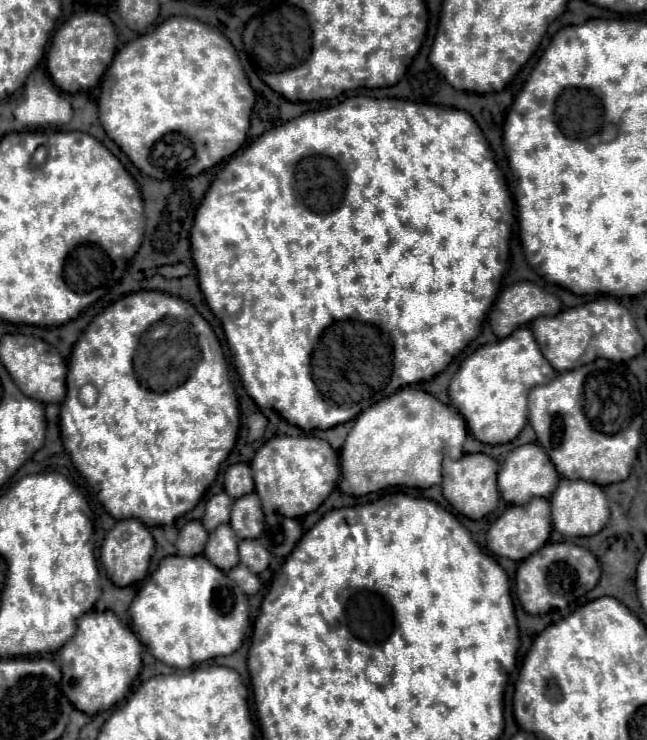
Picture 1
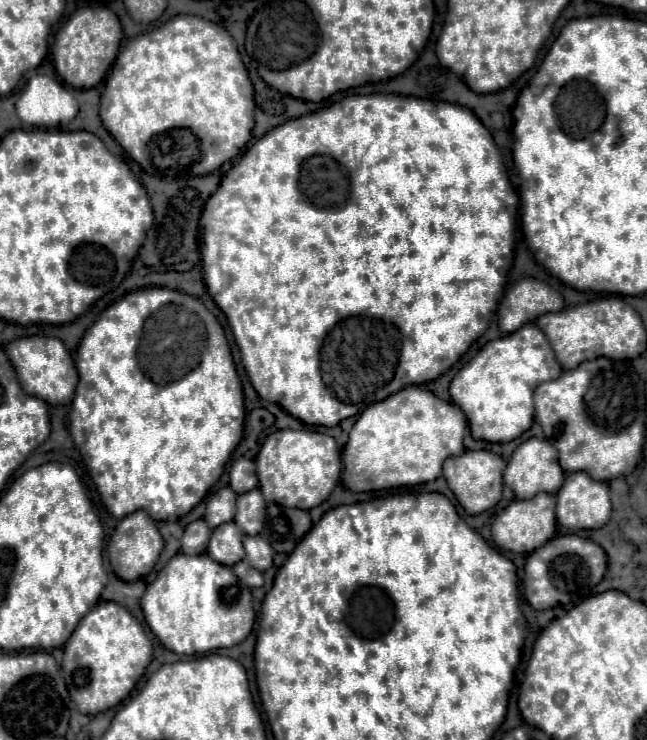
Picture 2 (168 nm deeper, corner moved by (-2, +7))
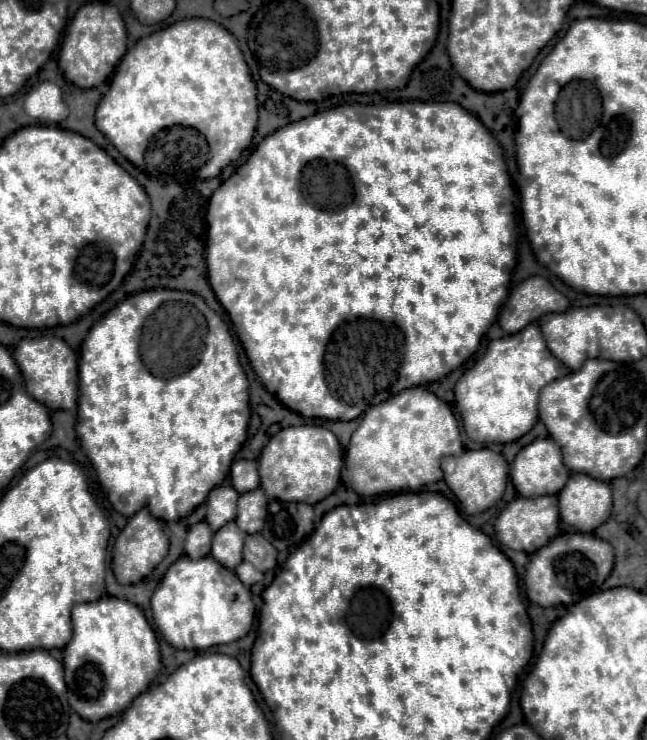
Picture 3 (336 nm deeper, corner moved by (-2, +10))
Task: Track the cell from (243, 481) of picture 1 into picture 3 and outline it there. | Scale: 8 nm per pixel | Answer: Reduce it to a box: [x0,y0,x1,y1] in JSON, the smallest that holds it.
[231,460,259,494]

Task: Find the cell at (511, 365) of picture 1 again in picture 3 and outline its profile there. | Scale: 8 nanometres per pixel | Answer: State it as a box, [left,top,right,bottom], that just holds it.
[455,324,567,444]

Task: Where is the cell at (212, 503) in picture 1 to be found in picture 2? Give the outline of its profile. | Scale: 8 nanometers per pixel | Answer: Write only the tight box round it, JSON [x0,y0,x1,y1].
[205,487,235,529]

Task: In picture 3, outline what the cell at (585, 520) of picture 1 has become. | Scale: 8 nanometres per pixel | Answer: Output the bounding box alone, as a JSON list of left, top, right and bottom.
[559,474,611,534]

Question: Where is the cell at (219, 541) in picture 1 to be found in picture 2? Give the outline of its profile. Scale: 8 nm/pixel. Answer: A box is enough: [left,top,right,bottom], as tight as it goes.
[207,521,245,567]

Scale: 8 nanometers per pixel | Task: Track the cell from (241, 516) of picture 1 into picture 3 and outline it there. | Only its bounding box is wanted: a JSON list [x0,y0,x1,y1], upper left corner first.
[237,488,267,534]

